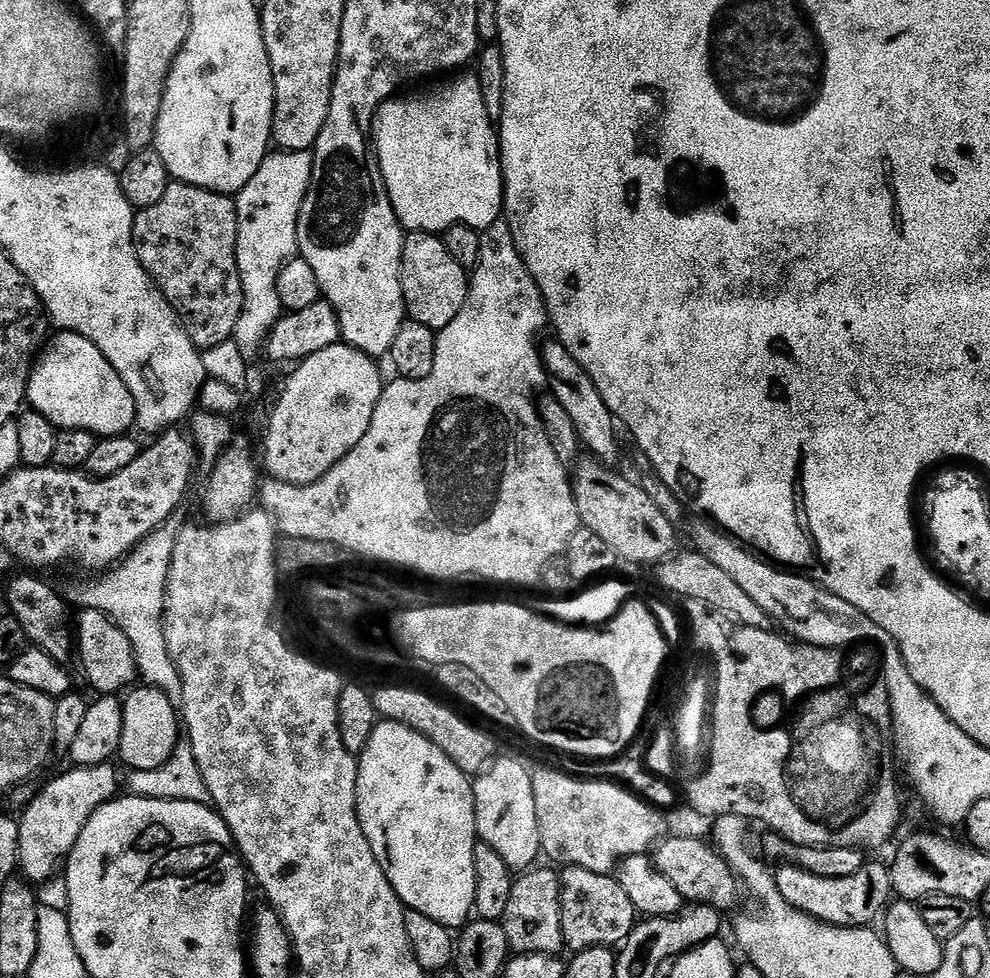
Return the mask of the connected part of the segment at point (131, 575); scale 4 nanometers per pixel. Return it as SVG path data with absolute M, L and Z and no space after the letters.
M173 518L168 521L165 527L159 528L158 531L152 532L149 534L145 540L135 548L133 552L129 552L119 564L107 569L103 574L97 575L96 580L93 584L88 584L85 588L80 588L76 592L76 600L81 605L81 609L87 610L93 608L99 612L104 612L112 619L116 625L122 630L122 634L126 634L126 638L130 638L130 646L134 650L134 658L136 659L136 670L139 676L139 679L143 681L145 685L151 686L153 688L161 688L166 695L168 695L173 702L183 701L184 695L182 694L182 678L178 674L178 670L172 664L172 659L170 658L170 650L166 646L166 634L164 633L164 599L166 598L166 586L168 585L168 574L170 572L170 562L172 561L172 555L174 554L174 546L176 545L176 533L180 531L182 524L179 519Z

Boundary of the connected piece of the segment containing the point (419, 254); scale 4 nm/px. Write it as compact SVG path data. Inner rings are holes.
M408 232L405 235L400 281L404 310L411 323L441 330L440 328L448 328L460 320L462 306L466 306L468 297L470 272L454 262L454 254L446 250L439 235L430 232Z

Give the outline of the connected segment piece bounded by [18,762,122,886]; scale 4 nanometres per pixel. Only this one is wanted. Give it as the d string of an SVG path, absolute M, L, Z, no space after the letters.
M109 762L81 768L69 767L69 772L56 776L32 801L28 809L18 816L20 821L20 837L18 838L19 871L25 881L40 886L56 871L61 871L68 855L75 848L86 822L103 804L117 799L122 788L122 776L116 773L115 763Z

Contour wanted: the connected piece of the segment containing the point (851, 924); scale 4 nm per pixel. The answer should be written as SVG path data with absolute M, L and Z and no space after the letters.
M865 862L849 876L819 876L792 864L775 869L776 885L782 898L786 898L791 908L797 908L799 912L813 916L824 924L835 924L837 928L863 928L871 925L871 920L889 907L894 896L892 874L887 863Z

